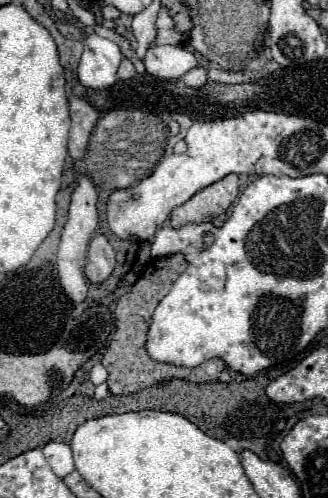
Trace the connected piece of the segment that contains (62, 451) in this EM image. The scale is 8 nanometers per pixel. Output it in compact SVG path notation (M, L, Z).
M48 442L42 450L44 450L44 456L50 462L56 476L64 478L66 474L70 474L74 470L72 450L66 442Z

